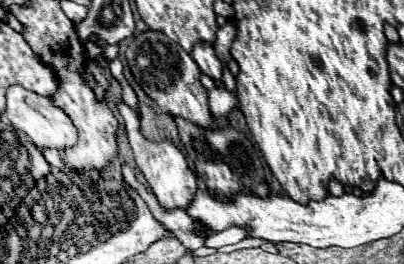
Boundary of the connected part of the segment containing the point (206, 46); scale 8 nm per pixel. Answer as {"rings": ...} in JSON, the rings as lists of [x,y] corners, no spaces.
{"rings":[[[198,41],[192,49],[192,57],[204,75],[212,77],[214,81],[222,79],[222,63],[220,63],[220,59],[218,59],[218,55],[210,43]]]}

